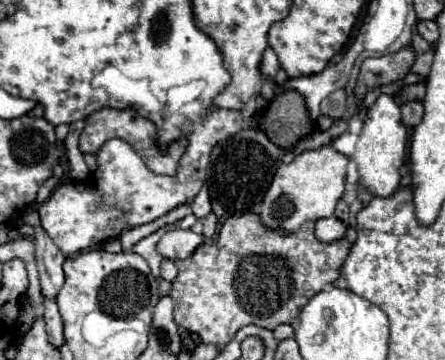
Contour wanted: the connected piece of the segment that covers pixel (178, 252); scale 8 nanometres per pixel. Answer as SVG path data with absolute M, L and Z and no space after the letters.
M170 229L158 241L156 251L166 259L186 259L194 253L194 249L204 243L202 235L192 233L190 229Z

